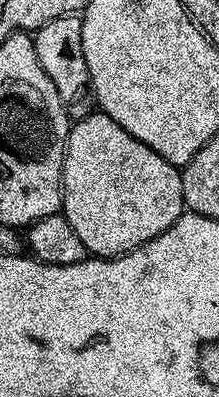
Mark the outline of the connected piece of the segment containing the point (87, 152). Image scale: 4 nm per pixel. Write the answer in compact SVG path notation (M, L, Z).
M91 112L88 117L79 118L71 125L70 135L66 138L66 155L62 161L61 213L65 214L68 224L72 224L72 228L76 228L76 236L80 236L87 255L99 258L119 258L120 255L132 252L148 240L160 236L160 232L172 228L172 224L183 212L184 192L182 191L182 171L179 167L172 165L168 160L164 160L164 156L152 152L152 148L148 148L148 144L140 144L140 140L136 140L136 136L124 132L124 128L120 128L120 124L116 124L116 120L112 120L107 114Z

